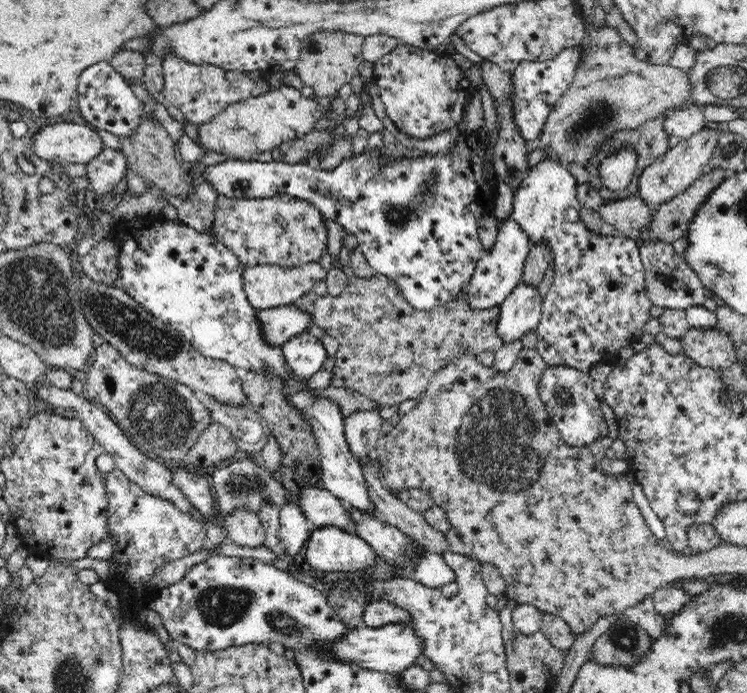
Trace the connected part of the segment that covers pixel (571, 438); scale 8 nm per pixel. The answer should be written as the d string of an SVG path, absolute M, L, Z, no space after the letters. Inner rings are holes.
M569 366L546 367L538 385L539 397L546 405L550 420L559 430L560 436L570 445L587 446L599 440L600 401L591 385L589 373Z

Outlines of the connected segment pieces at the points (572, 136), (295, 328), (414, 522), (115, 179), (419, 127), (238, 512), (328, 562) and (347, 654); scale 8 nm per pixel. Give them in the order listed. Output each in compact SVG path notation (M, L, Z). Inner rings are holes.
M606 25L602 29L590 29L581 48L586 62L584 66L577 68L574 81L555 103L546 123L542 126L542 132L538 134L536 145L546 152L545 158L556 160L561 165L574 163L585 167L597 153L598 147L605 144L618 131L637 129L650 120L667 116L676 110L686 110L694 104L688 72L672 66L654 66L639 62L634 57L631 46L621 38L616 28Z
M294 305L259 310L256 319L262 339L270 347L281 347L292 337L305 333L311 326L310 315Z
M370 464L364 466L363 471L369 486L370 500L383 522L412 537L430 553L442 555L449 550L444 533L436 531L425 522L422 513L410 508L383 485L378 467Z
M104 147L98 156L86 162L86 178L96 195L112 193L115 187L125 179L126 157L109 147Z
M400 45L374 63L374 82L378 87L388 118L400 132L417 139L432 138L440 132L450 130L460 125L462 118L465 117L466 106L472 92L466 84L469 80L464 76L464 88L456 90L452 88L452 74L458 74L460 80L463 72L460 72L450 56L436 56L432 50L418 49L411 45Z
M240 506L225 516L229 542L238 546L256 548L264 545L265 531L258 513L246 506Z
M314 527L306 546L306 561L322 572L366 570L379 560L376 550L363 538L336 527Z
M394 622L378 628L361 625L337 640L331 648L336 659L358 663L358 666L362 668L386 672L390 675L396 675L407 668L416 666L414 664L419 656L424 655L423 640L417 635L411 622Z

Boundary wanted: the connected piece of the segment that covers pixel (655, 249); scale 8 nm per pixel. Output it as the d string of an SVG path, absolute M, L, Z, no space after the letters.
M662 241L639 245L640 256L645 266L645 287L650 302L665 309L687 309L690 307L704 306L707 299L704 285L698 275L686 265L684 257L674 252L670 243Z

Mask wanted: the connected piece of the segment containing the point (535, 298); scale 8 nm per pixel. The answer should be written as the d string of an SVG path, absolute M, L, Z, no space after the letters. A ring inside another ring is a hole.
M521 282L500 307L497 332L502 344L521 340L524 334L538 330L543 307L538 288Z

